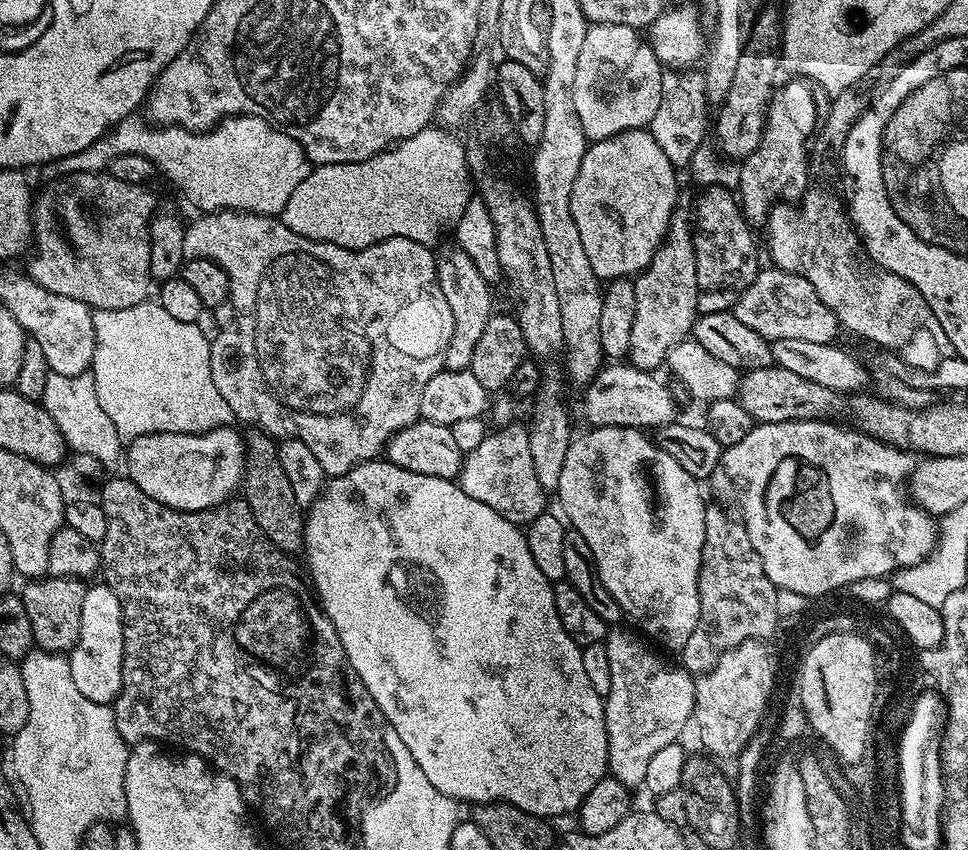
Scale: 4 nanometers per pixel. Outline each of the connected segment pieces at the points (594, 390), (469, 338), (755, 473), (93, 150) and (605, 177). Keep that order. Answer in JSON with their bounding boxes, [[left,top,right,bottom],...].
[[582,362,678,430],[436,242,492,370],[710,418,937,592],[38,114,312,215],[570,128,677,282]]

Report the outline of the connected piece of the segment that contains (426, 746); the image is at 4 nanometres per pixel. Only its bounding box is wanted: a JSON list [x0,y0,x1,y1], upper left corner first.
[302,458,609,818]

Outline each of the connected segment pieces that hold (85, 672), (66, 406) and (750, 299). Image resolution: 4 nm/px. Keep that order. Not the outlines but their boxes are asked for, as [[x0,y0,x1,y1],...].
[[67,582,124,705],[41,373,124,468],[735,266,841,344]]

